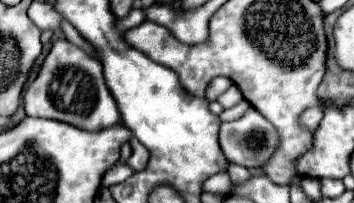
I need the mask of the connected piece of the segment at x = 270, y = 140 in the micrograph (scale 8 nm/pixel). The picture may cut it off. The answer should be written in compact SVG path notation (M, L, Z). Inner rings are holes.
M247 108L241 118L221 124L219 144L229 162L245 168L261 168L275 154L279 134L255 108Z

